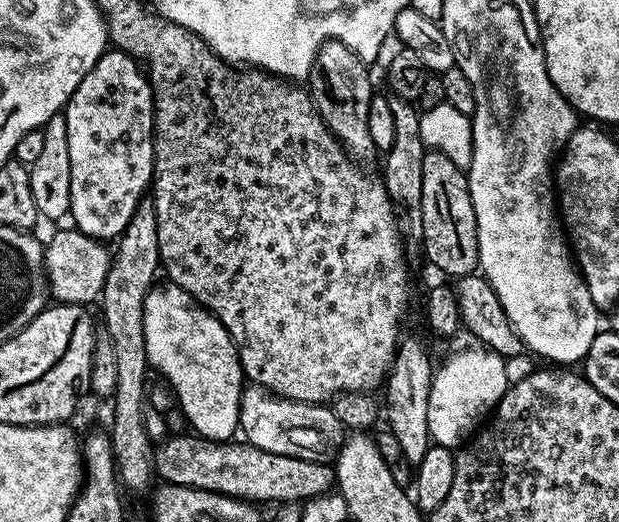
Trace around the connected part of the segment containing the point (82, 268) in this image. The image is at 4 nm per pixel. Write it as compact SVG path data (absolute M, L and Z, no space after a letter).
M75 228L60 230L52 239L47 239L44 247L44 271L48 273L48 289L51 297L57 303L66 306L88 306L100 297L102 288L106 284L106 274L110 272L112 254L105 243L99 238L91 238Z

